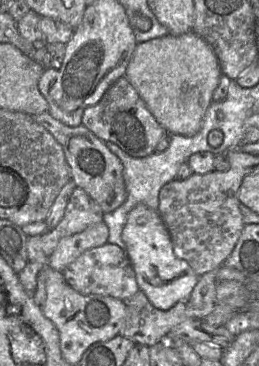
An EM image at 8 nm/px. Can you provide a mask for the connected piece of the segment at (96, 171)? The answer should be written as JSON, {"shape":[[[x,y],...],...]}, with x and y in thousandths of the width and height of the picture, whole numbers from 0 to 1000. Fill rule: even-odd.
{"shape":[[[185,303],[116,317],[193,361],[243,402],[274,489],[293,511],[317,514],[386,563],[398,582],[432,579],[479,555],[490,527],[475,486],[475,451],[463,434],[413,404],[402,385],[320,342],[293,347],[251,342],[205,322]]]}

